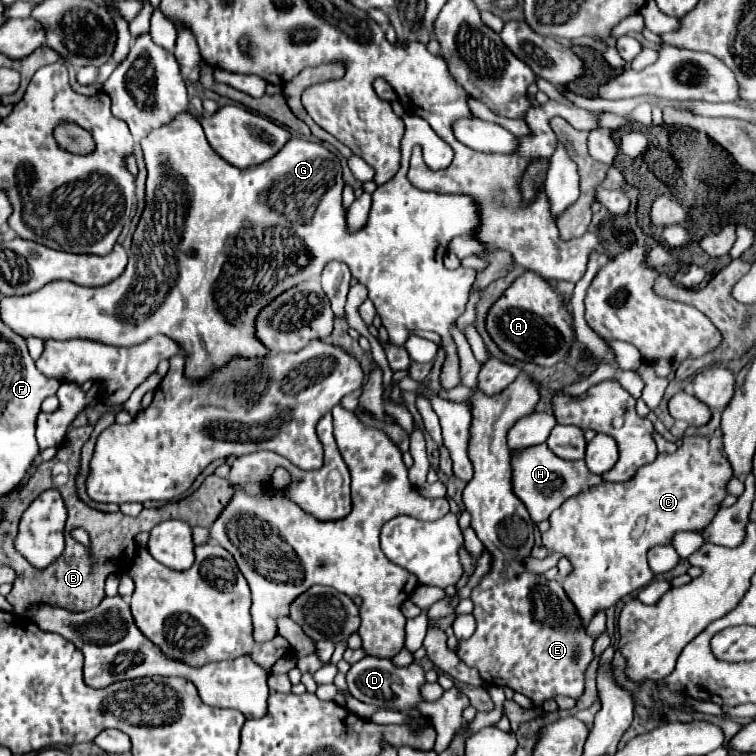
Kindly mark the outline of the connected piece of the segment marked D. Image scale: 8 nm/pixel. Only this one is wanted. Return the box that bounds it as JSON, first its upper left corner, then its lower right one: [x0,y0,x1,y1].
[346,657,432,731]

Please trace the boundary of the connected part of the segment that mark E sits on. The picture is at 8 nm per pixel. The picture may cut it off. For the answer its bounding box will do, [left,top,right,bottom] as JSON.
[437,373,594,709]

